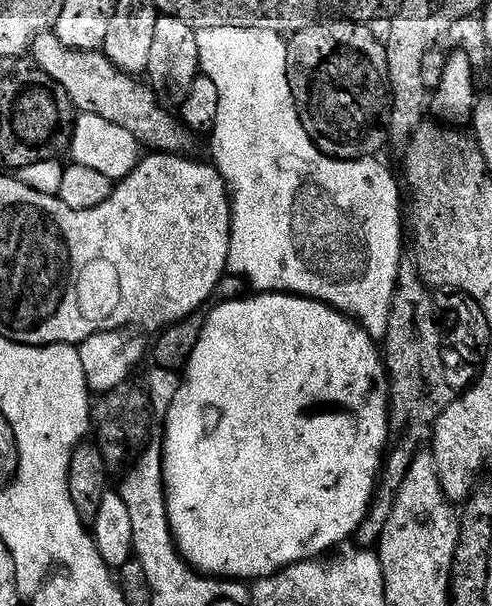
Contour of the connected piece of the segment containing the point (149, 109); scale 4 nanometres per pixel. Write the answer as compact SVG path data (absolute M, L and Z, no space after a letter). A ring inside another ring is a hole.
M49 31L38 34L34 39L30 57L36 60L33 61L35 68L46 71L54 83L66 87L66 95L70 95L73 106L80 113L98 115L98 119L126 127L141 146L148 148L149 145L149 150L157 153L188 155L193 152L191 149L195 147L197 138L192 130L184 126L173 110L161 105L151 85L123 73L103 52L79 53L77 49L67 49L56 38L55 32Z

